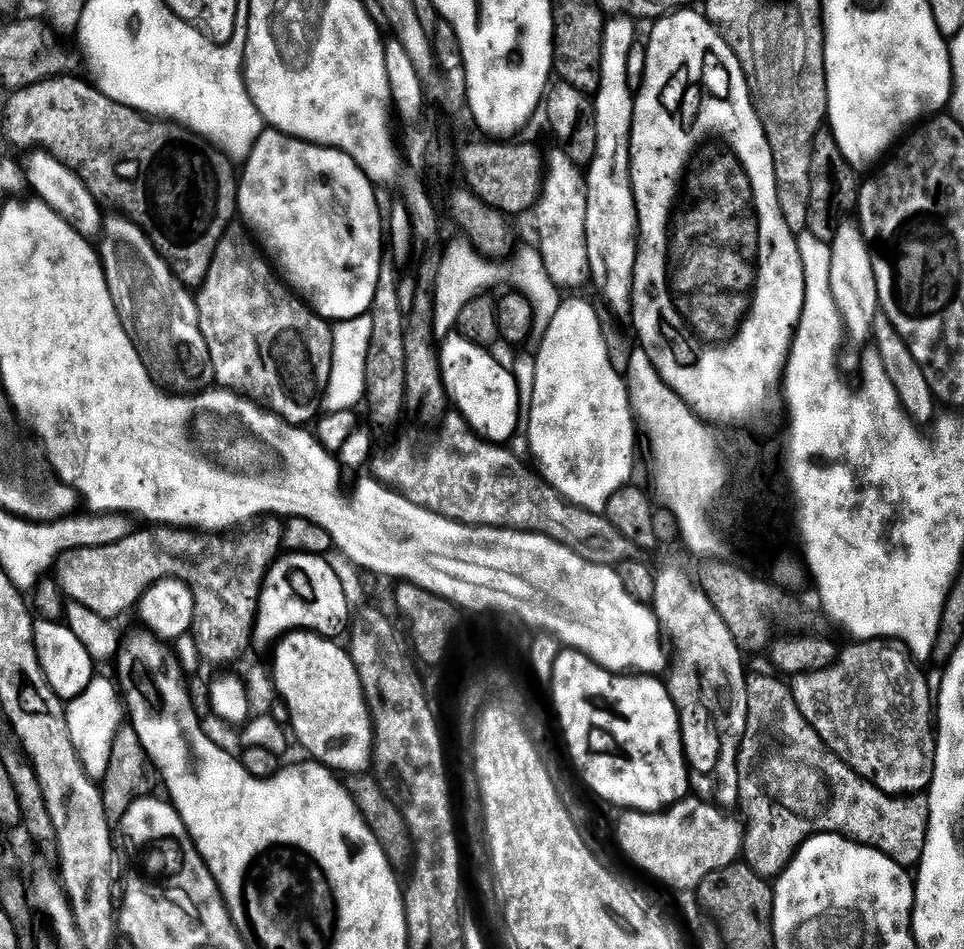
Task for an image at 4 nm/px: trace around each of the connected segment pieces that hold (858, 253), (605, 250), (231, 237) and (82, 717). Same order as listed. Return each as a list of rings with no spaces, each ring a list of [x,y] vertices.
[[[855,221],[837,225],[834,239],[831,242],[831,290],[835,294],[843,323],[853,338],[864,340],[873,331],[873,318],[880,310],[875,279],[876,262],[870,247],[862,236],[863,229]]]
[[[612,18],[604,25],[600,55],[600,85],[594,93],[596,110],[596,153],[586,168],[588,205],[586,206],[586,242],[588,263],[604,264],[604,296],[620,308],[632,299],[636,242],[632,237],[632,123],[634,88],[630,83],[628,63],[631,50],[638,44],[637,25],[628,18]]]
[[[225,231],[224,236],[220,239],[220,245],[216,247],[214,258],[209,263],[208,276],[205,278],[202,287],[199,289],[198,295],[195,297],[197,312],[200,315],[201,332],[205,336],[205,340],[209,346],[210,358],[212,359],[213,372],[215,375],[215,383],[221,384],[224,388],[229,388],[232,392],[241,392],[241,397],[247,398],[267,410],[273,417],[281,416],[288,424],[296,424],[292,426],[304,426],[300,424],[308,424],[317,419],[316,411],[319,413],[322,408],[322,397],[324,396],[328,383],[330,382],[331,363],[334,359],[334,338],[332,337],[333,325],[325,320],[323,316],[313,312],[311,307],[281,277],[278,275],[277,269],[268,265],[269,257],[259,252],[257,241],[251,235],[243,236],[240,232]]]
[[[100,674],[93,675],[90,686],[86,686],[84,693],[67,701],[66,704],[70,738],[74,742],[76,753],[80,756],[86,774],[97,782],[103,781],[108,772],[117,736],[121,733],[126,720],[126,708],[122,703],[121,693],[113,681],[112,684]]]

